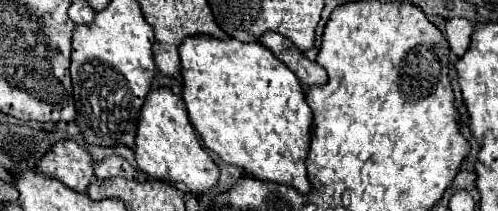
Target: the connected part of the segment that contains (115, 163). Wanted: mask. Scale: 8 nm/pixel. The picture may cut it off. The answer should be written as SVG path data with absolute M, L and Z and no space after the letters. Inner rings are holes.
M109 156L103 162L95 164L95 176L97 178L111 178L111 176L125 176L135 180L137 178L137 170L123 158L117 156Z

